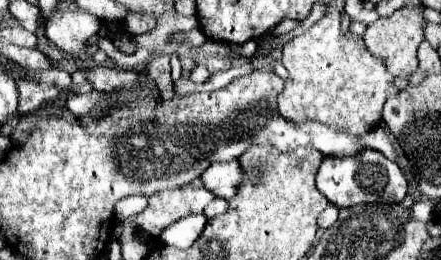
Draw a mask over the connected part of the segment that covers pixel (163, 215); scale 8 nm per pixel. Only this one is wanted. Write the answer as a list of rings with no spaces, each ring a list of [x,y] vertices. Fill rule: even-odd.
[[[197,178],[195,182],[173,188],[173,190],[163,190],[157,192],[149,198],[149,204],[143,212],[139,212],[133,222],[137,224],[139,230],[147,232],[151,238],[157,238],[167,226],[173,222],[189,216],[189,214],[201,214],[203,208],[213,200],[215,196],[201,186],[201,180]]]

